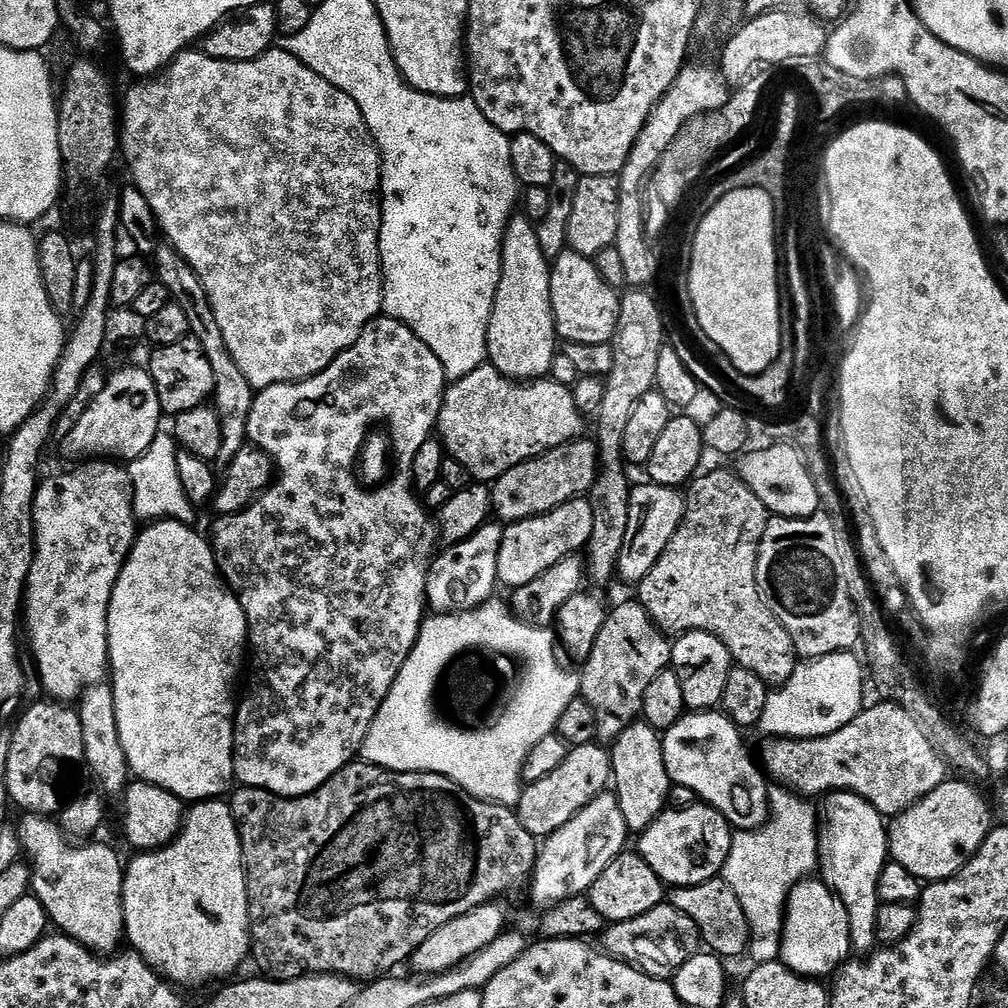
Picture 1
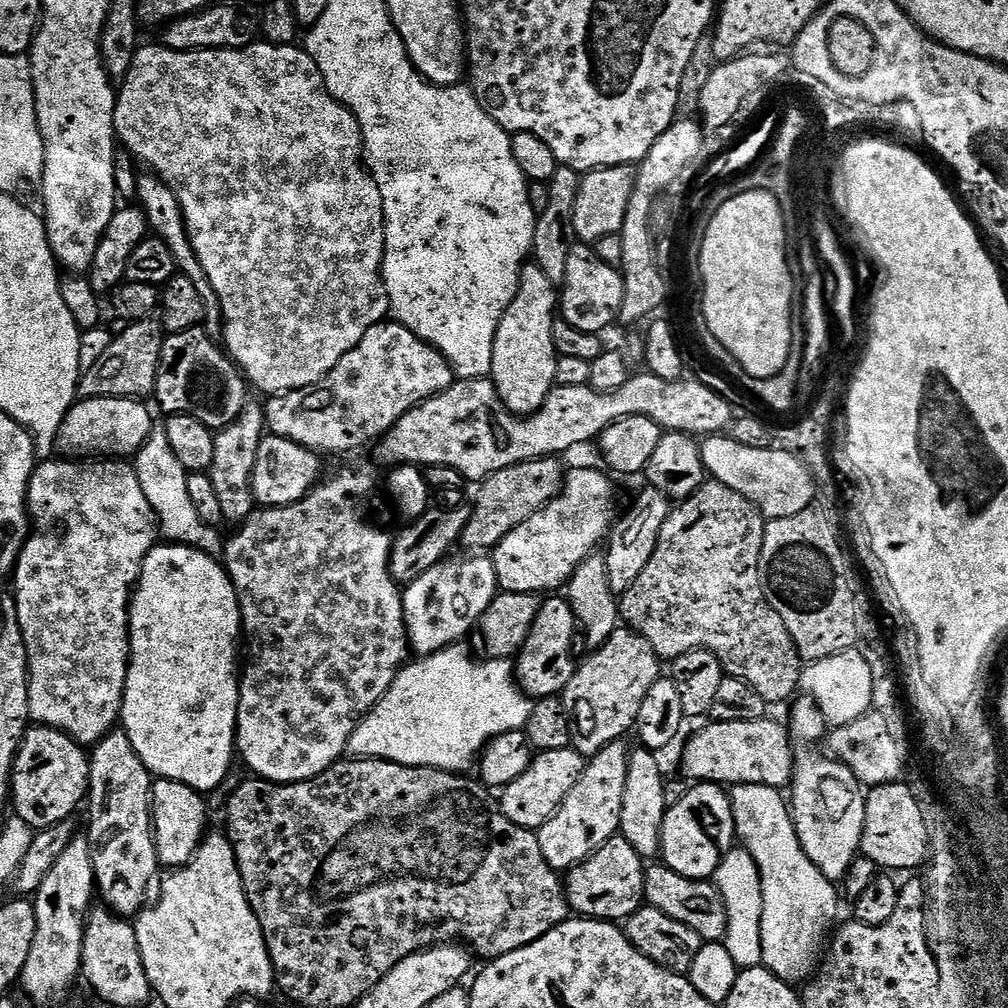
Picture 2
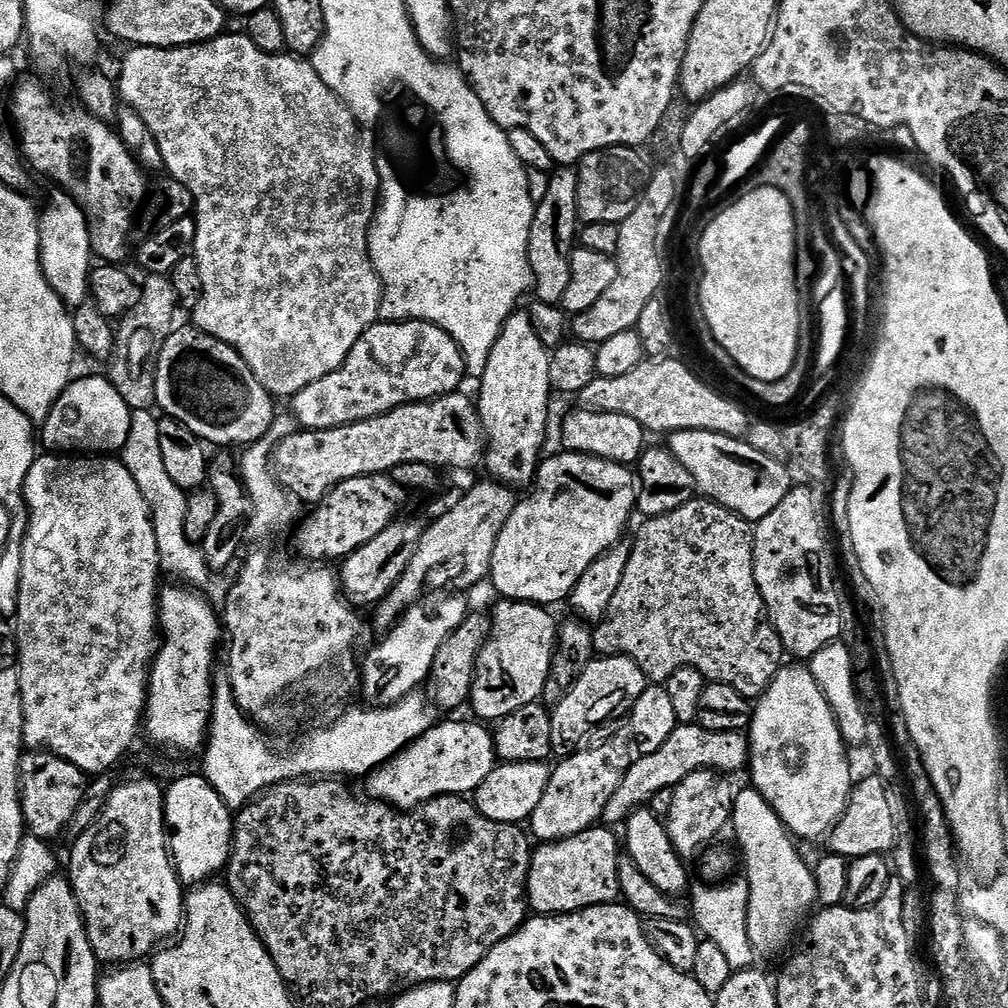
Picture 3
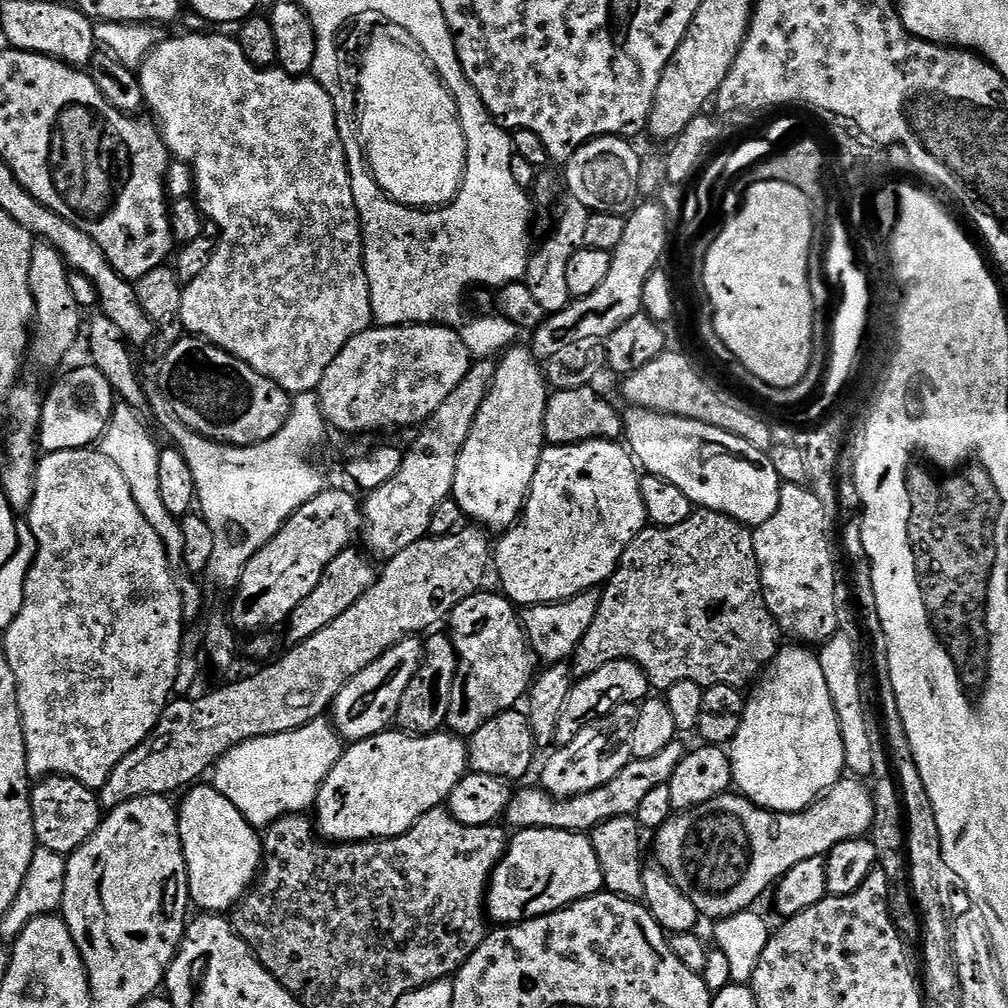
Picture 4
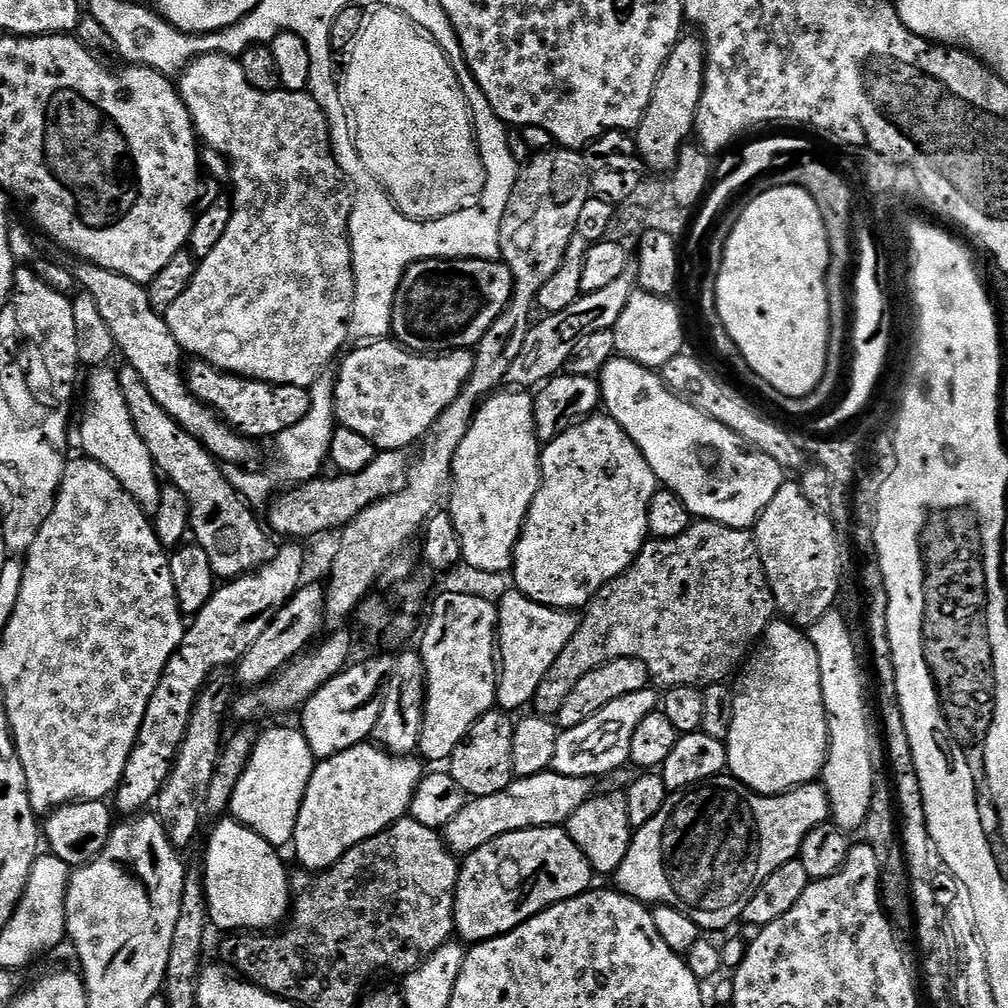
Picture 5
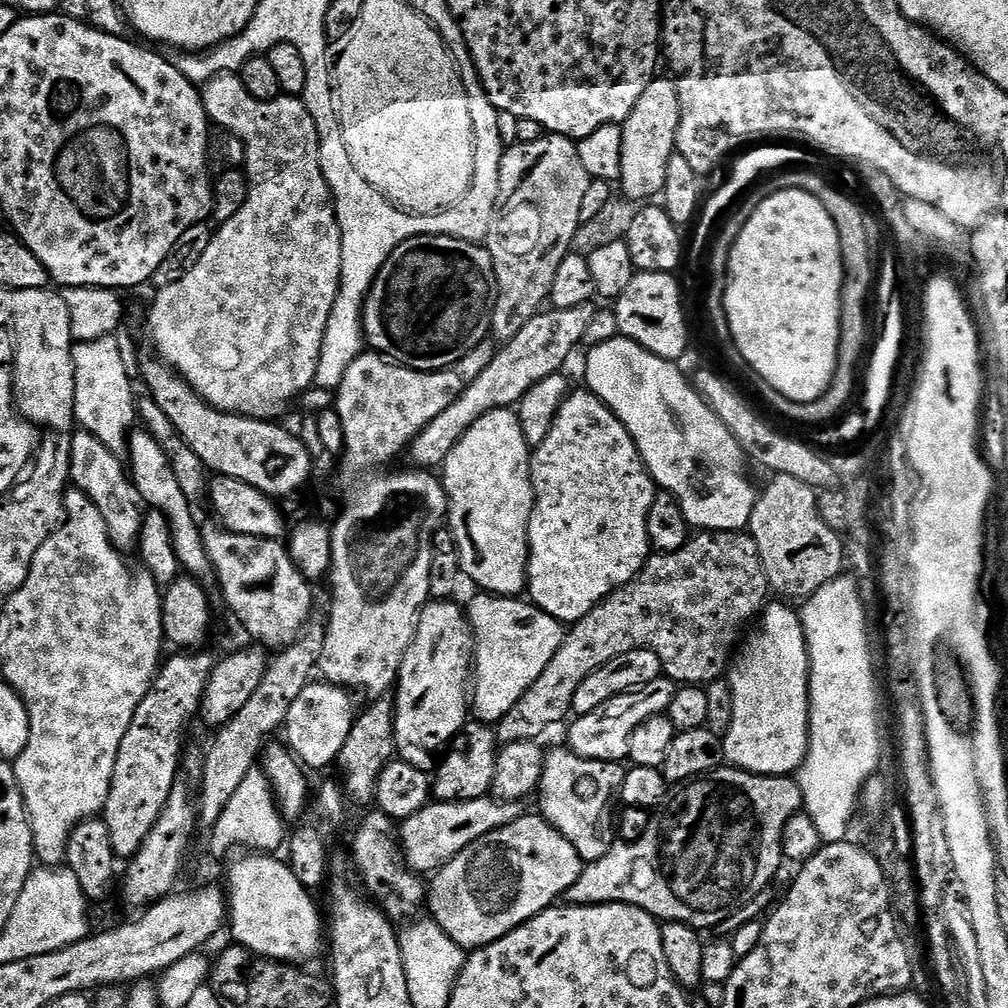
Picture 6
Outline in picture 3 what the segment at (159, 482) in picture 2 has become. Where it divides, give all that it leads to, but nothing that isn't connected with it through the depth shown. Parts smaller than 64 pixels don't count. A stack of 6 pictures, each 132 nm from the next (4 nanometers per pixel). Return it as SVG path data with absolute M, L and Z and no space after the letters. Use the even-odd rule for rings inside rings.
M153 411L133 412L130 436L120 458L138 482L148 507L152 509L154 538L158 538L161 569L167 575L169 572L176 579L173 581L181 585L193 590L204 590L204 587L214 579L214 573L207 566L201 545L192 544L190 538L186 538L186 506L189 493L174 486L170 474L166 473L166 465L162 462L162 450L159 448L159 424L159 419Z

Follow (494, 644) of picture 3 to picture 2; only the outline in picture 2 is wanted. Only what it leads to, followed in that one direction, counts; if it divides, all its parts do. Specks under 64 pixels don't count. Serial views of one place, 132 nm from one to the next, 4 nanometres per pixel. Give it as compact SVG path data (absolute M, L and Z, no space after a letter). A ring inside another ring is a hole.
M547 597L540 605L540 610L533 623L527 629L523 641L518 648L514 660L514 680L519 691L525 697L533 699L547 699L560 693L577 670L575 659L569 649L572 638L576 636L576 620L565 597Z

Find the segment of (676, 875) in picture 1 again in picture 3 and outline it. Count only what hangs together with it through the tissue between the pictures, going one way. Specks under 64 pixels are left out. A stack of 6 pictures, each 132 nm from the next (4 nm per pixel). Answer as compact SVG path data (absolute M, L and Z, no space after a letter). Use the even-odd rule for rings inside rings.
M702 770L690 774L673 788L674 802L666 817L666 827L674 850L685 861L692 862L692 859L695 861L715 841L712 839L723 828L729 827L732 819L734 787L732 788L728 780L731 779L727 775L712 770Z

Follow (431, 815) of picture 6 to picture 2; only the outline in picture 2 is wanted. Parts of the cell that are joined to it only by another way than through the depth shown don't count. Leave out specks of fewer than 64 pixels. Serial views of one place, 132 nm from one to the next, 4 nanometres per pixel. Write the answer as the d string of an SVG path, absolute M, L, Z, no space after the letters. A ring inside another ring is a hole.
M764 719L705 723L705 728L698 729L684 748L683 775L689 781L706 784L721 786L753 784L777 790L787 789L792 783L793 745L785 729L783 732L774 721Z

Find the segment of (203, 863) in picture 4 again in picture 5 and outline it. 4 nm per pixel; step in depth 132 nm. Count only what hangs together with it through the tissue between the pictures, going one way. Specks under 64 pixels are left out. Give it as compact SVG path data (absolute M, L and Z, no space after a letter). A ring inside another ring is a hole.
M220 818L215 821L212 833L208 836L208 845L204 848L204 897L208 903L208 919L211 927L221 928L221 933L236 934L241 930L272 930L285 923L290 912L292 889L290 872L284 869L281 853L266 838L254 834L231 818Z

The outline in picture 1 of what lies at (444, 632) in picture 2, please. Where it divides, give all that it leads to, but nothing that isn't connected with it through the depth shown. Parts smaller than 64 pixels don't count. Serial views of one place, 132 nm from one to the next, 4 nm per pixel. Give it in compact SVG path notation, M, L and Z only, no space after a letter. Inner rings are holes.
M487 522L468 539L460 543L449 544L443 549L445 551L433 564L427 565L426 590L424 599L427 607L433 613L456 613L470 611L477 605L484 604L493 599L495 588L498 588L498 550L501 546L503 527L496 522Z

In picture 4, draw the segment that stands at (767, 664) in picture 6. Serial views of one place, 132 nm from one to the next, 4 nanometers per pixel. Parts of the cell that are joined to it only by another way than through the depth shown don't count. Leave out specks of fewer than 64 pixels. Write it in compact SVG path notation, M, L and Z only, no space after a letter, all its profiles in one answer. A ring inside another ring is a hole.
M785 643L760 673L752 690L747 693L738 734L730 745L735 787L759 808L770 812L800 812L828 792L846 772L842 730L830 698L830 686L826 686L826 674L822 674L819 655L803 643Z

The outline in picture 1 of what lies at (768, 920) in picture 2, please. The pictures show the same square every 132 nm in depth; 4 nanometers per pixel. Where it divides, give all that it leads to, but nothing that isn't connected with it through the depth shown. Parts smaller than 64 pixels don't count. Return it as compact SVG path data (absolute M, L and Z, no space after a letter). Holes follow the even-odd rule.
M716 710L711 713L712 720L716 723L716 732L708 732L706 725L696 724L692 716L695 715L681 716L678 722L674 722L674 726L670 726L663 733L664 760L668 776L678 786L694 790L697 801L721 812L733 829L759 828L770 815L770 788L769 785L764 785L765 777L753 753L751 756L744 749L744 744L740 741L741 733L723 711ZM820 878L801 880L788 897L784 934L780 941L782 963L799 976L831 977L849 959L847 917L836 895Z

